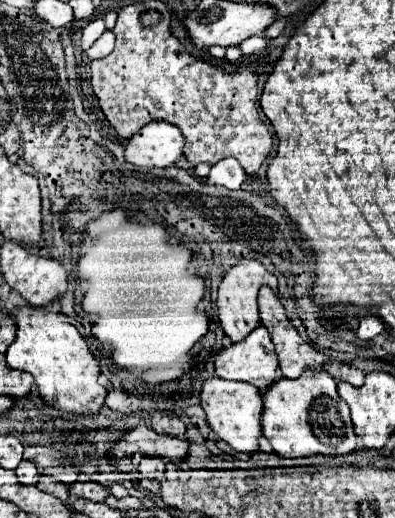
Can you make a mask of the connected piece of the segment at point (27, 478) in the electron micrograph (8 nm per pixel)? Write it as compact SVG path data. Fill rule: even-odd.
M22 462L18 468L16 468L16 474L20 476L20 480L22 480L22 484L36 484L36 468L34 468L34 464L32 462Z

